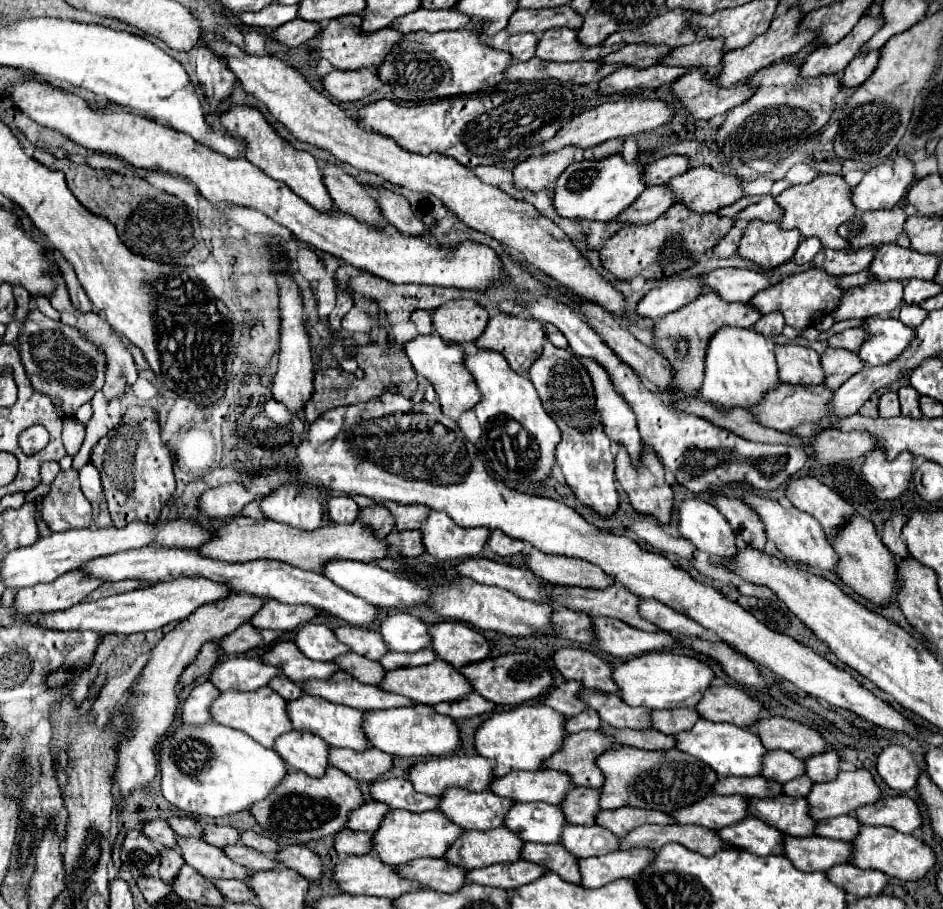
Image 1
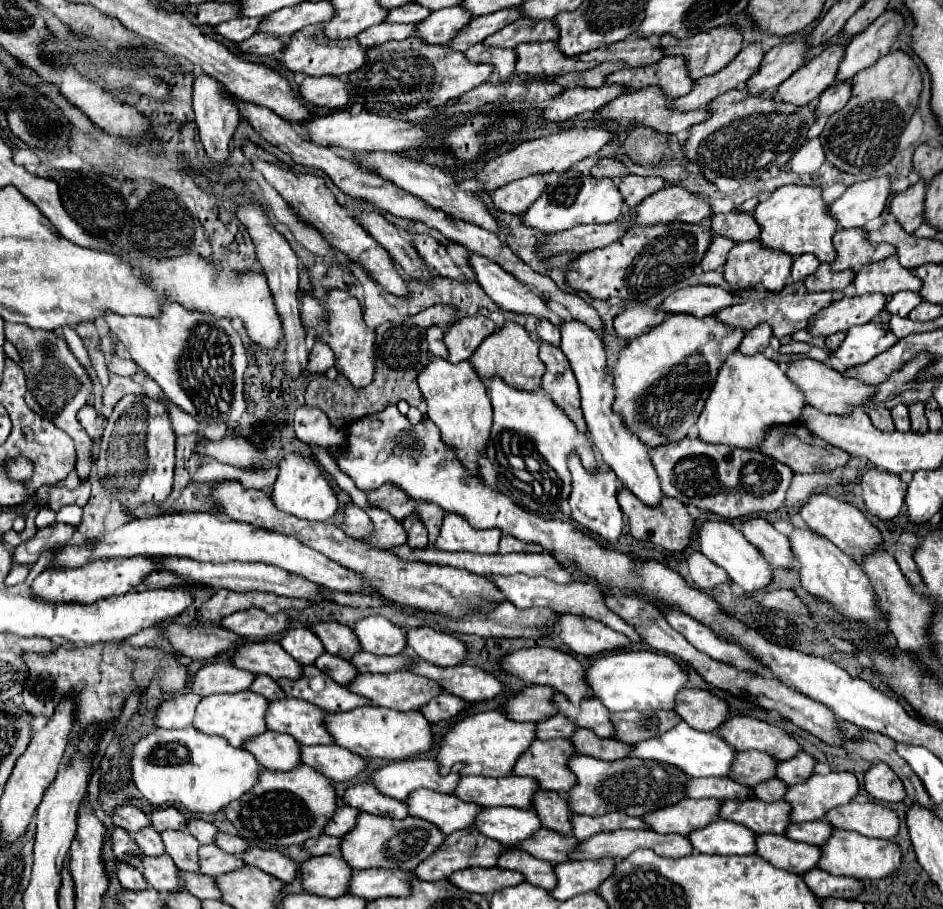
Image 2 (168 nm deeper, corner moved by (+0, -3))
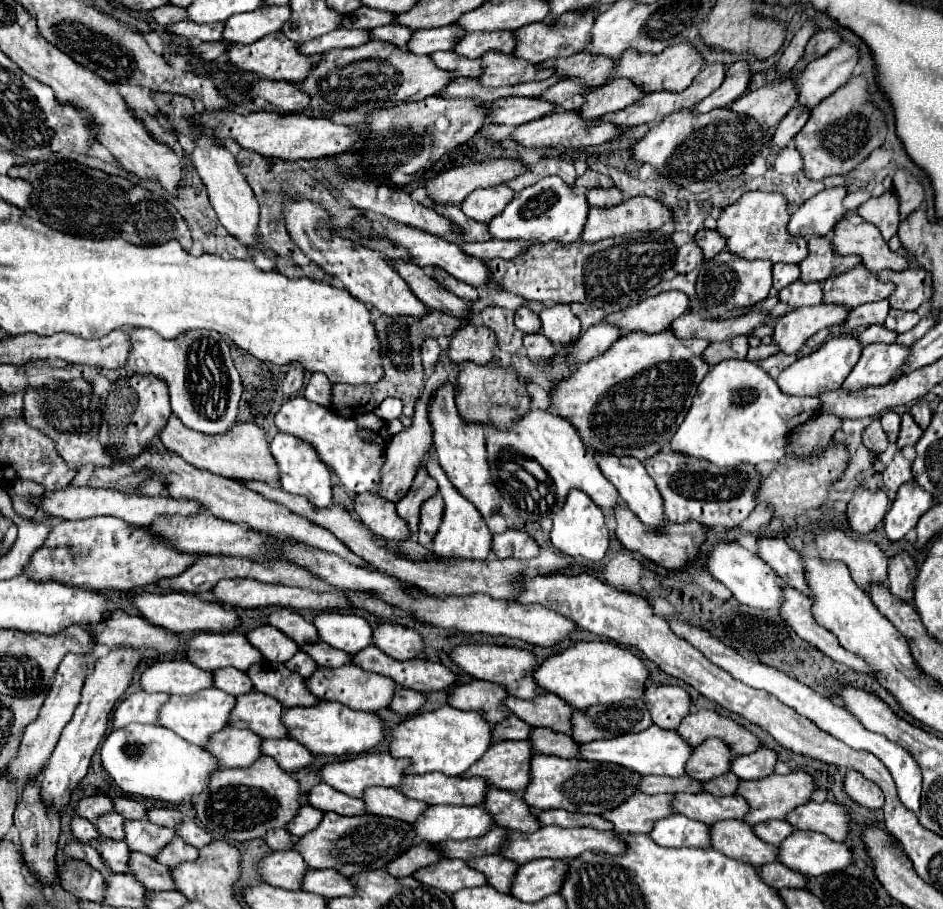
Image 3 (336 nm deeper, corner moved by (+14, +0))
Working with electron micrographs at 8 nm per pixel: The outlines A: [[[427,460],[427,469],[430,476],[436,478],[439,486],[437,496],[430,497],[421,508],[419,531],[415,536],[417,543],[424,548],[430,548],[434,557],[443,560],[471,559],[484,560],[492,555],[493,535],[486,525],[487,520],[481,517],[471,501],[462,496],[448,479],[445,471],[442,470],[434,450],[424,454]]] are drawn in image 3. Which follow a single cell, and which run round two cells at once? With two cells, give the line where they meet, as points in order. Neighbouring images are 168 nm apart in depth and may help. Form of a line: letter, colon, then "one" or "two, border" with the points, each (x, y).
A: two, border (438, 495), (441, 496), (444, 508), (438, 529), (430, 541), (430, 547)

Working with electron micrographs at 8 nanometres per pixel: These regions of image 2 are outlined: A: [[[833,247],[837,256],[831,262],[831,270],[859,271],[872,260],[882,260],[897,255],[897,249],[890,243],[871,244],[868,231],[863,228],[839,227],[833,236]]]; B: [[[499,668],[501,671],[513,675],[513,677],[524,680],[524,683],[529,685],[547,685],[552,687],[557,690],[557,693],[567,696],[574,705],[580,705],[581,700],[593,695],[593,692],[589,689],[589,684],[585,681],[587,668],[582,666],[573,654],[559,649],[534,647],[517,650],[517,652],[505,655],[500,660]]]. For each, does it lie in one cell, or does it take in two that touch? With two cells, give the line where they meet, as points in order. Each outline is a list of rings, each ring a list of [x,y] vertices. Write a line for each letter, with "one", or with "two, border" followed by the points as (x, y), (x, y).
A: one
B: one

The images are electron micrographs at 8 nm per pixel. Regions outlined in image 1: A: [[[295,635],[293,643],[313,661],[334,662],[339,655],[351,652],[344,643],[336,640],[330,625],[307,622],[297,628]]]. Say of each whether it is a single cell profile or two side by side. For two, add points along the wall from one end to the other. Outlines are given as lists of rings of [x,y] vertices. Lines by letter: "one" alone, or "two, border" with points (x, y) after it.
A: one

